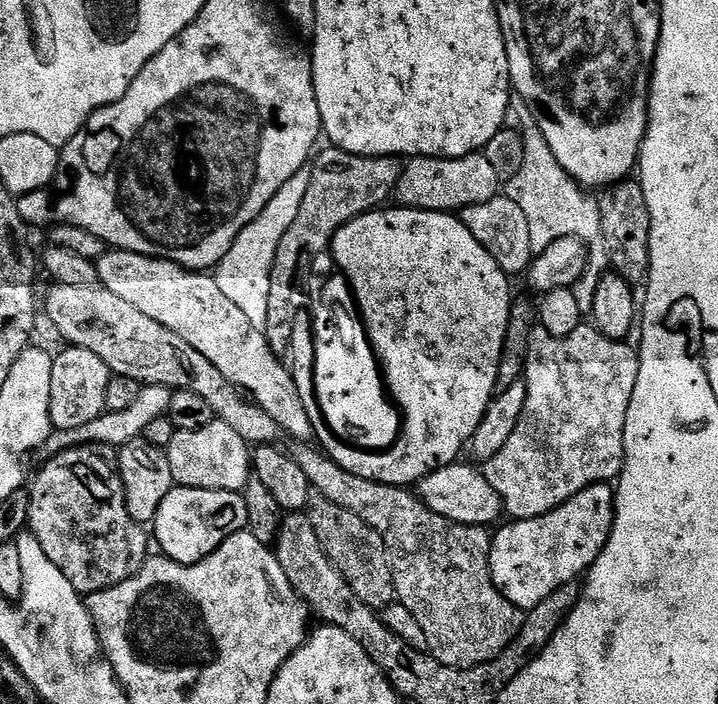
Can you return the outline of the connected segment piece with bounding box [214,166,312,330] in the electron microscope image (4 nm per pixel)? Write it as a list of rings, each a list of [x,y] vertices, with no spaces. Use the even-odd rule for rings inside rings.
[[[304,167],[266,202],[266,210],[247,224],[234,238],[230,250],[214,269],[214,288],[220,291],[227,303],[238,306],[246,318],[250,318],[250,326],[263,330],[266,326],[268,299],[270,298],[270,270],[274,266],[274,254],[278,254],[278,246],[282,242],[282,234],[290,230],[294,218],[298,218],[298,210],[302,207],[302,198],[306,198],[306,190],[310,187],[311,167]]]

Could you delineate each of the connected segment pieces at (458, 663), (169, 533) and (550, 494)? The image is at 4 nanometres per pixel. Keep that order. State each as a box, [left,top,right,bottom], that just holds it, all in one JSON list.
[[290,446,525,668],[154,486,248,564],[482,326,640,520]]

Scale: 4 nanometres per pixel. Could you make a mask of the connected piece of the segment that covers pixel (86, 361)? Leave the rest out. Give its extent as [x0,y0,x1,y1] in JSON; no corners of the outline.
[50,346,110,432]

